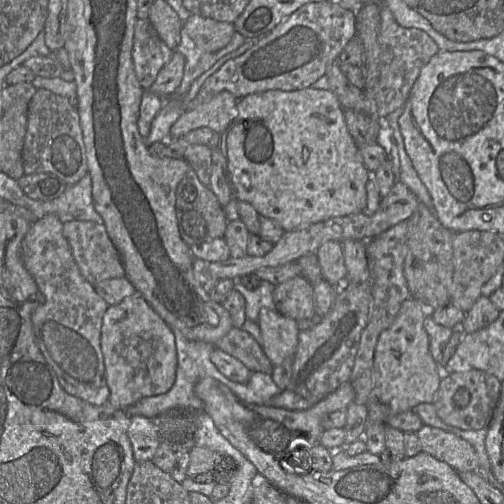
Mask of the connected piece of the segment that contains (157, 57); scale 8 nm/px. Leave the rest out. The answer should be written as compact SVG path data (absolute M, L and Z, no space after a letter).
M137 19L132 58L136 77L144 90L155 82L159 71L171 60L173 52L161 40L149 19Z

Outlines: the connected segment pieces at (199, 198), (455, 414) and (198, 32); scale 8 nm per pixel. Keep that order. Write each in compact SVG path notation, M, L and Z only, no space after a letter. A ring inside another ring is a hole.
M189 169L176 189L176 218L183 241L192 246L223 238L227 218L223 207L210 187L202 184L193 169Z
M478 369L443 374L433 405L439 418L462 430L487 428L497 406L501 382L492 374Z
M191 15L183 28L197 47L207 53L224 48L236 32L234 24L216 21L199 15Z

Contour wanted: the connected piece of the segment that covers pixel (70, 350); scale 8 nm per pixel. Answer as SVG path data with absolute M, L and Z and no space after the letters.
M48 214L31 224L21 243L21 258L45 298L31 315L41 353L65 392L95 406L106 405L110 391L100 339L102 318L109 305L81 275L58 217Z

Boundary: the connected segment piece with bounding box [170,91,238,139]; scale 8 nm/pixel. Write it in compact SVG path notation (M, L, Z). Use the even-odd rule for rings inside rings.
M222 91L209 101L187 109L170 129L170 139L183 138L192 130L208 127L222 134L237 116L237 102L232 93Z

